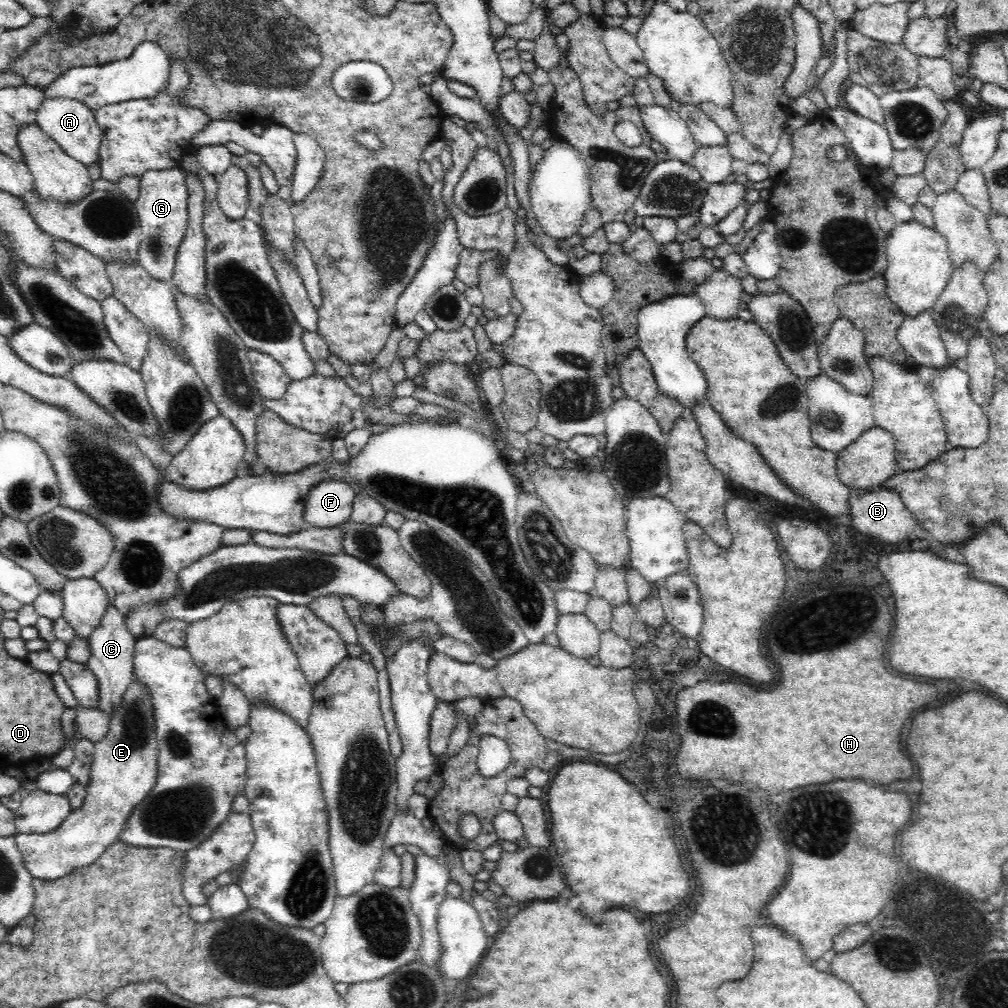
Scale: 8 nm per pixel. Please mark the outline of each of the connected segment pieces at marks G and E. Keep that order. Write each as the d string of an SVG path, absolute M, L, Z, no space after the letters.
M180 167L168 170L148 170L140 181L139 197L135 204L140 225L136 260L152 278L172 284L176 255L187 229L188 189Z
M136 679L128 685L121 705L110 717L108 734L95 742L92 764L88 774L88 784L84 786L85 794L79 808L73 809L71 814L60 824L60 827L47 834L16 834L16 843L22 853L23 863L34 879L57 880L74 872L76 868L88 868L96 859L102 858L104 852L120 842L122 832L132 816L136 806L149 795L157 781L158 743L155 735L154 717L152 717L152 703L148 691Z

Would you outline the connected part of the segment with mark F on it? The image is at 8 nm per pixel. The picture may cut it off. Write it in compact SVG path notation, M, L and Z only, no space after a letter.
M323 480L308 490L304 524L314 528L338 527L351 518L354 490L348 483Z

